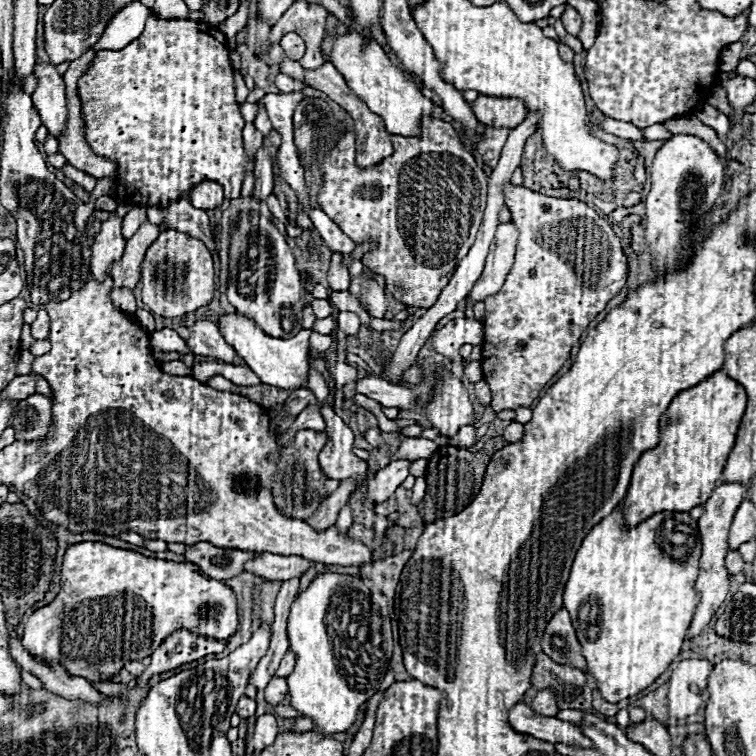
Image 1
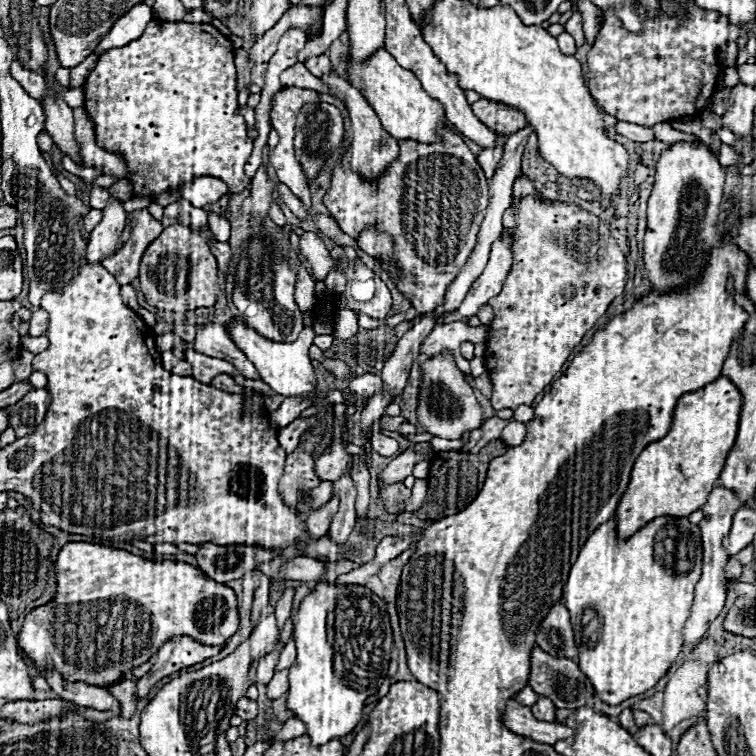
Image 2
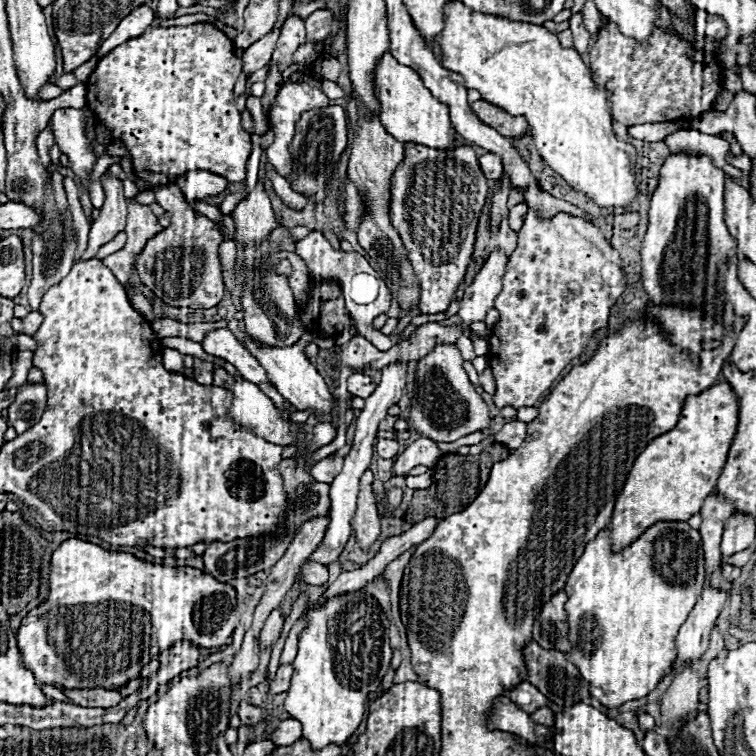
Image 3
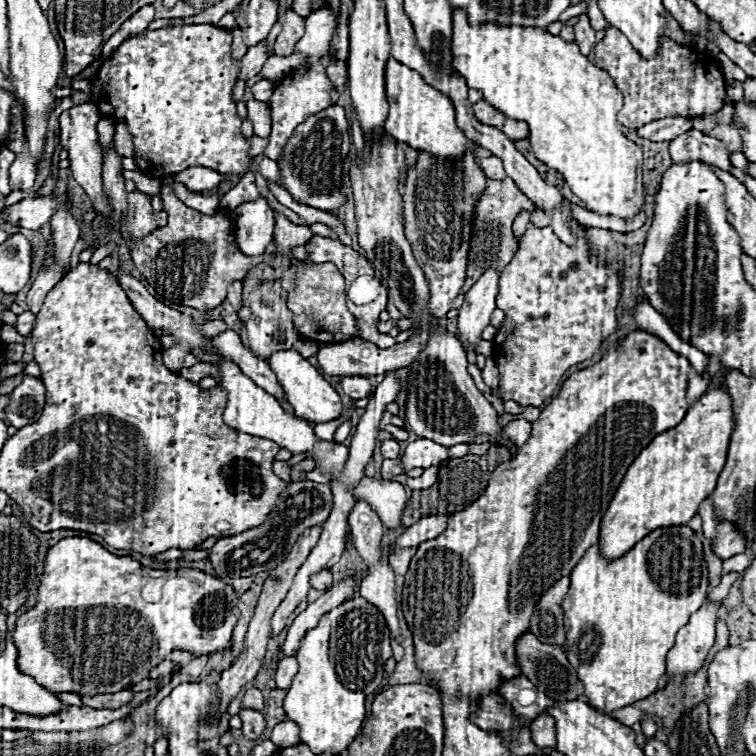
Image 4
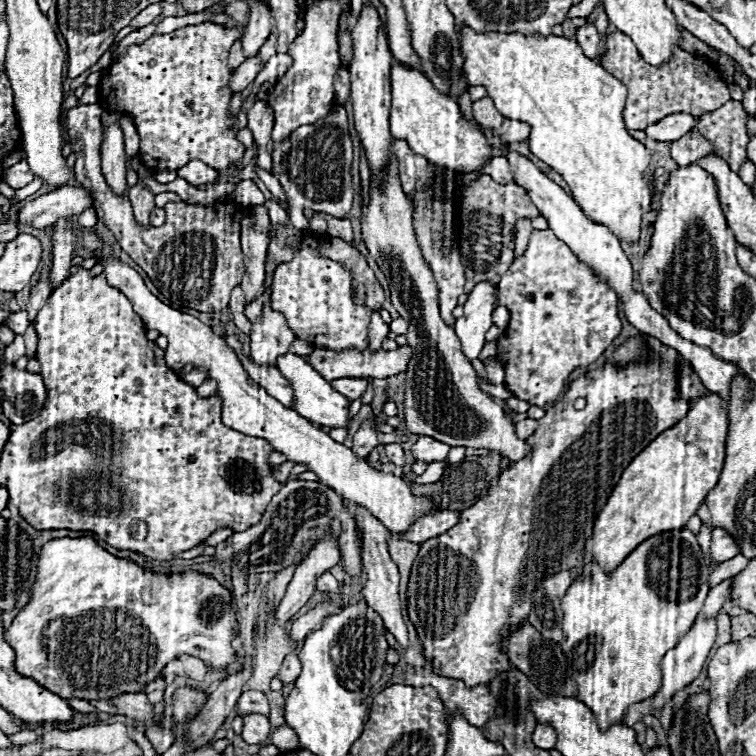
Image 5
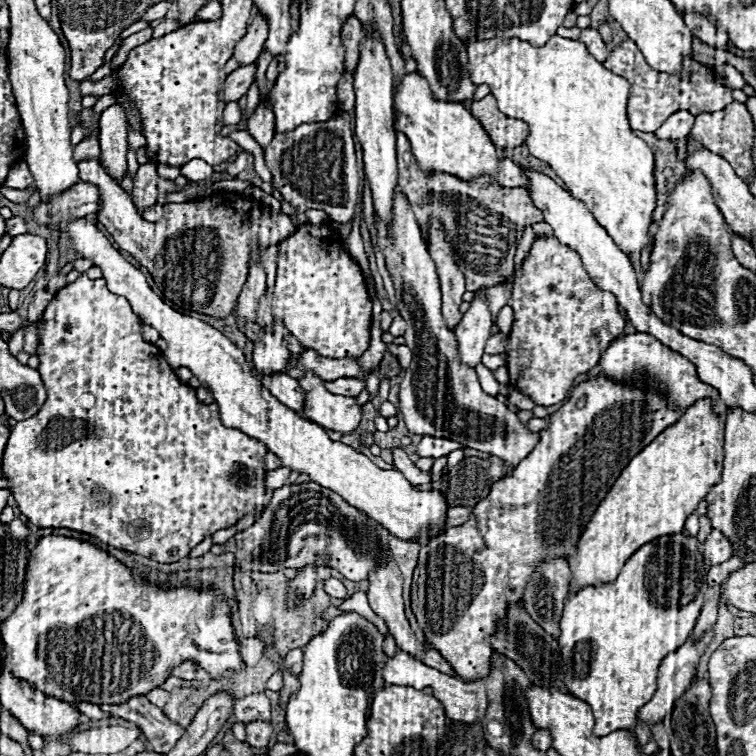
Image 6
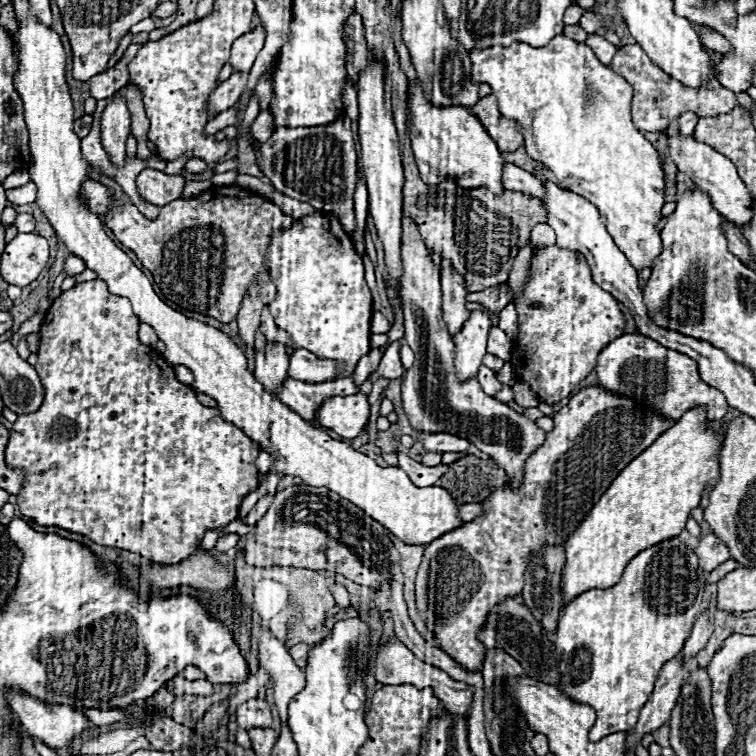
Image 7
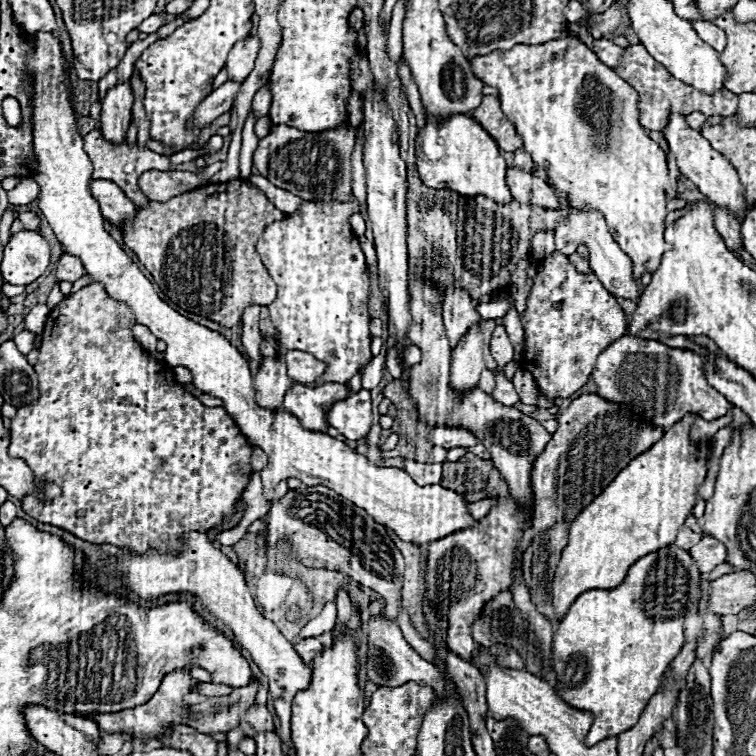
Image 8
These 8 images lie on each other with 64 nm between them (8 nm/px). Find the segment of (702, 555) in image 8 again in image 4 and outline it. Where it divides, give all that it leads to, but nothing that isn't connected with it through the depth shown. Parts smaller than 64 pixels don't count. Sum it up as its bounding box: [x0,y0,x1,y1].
[712,522,748,560]

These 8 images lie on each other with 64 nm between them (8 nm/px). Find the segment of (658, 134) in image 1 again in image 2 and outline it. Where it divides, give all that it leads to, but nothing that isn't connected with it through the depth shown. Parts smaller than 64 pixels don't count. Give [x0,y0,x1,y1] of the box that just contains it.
[652,122,698,144]

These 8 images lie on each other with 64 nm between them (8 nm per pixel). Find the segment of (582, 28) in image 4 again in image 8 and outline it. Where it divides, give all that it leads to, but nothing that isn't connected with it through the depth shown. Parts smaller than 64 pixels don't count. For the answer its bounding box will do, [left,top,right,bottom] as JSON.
[594,38,624,68]

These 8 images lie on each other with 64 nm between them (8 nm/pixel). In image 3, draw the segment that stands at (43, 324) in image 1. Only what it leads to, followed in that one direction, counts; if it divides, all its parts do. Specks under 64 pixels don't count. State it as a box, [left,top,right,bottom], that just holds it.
[24,312,44,336]

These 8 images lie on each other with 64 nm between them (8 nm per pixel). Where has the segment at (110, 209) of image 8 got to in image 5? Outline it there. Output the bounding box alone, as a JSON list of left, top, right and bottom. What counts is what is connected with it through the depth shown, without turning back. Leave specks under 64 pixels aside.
[18,186,92,228]

